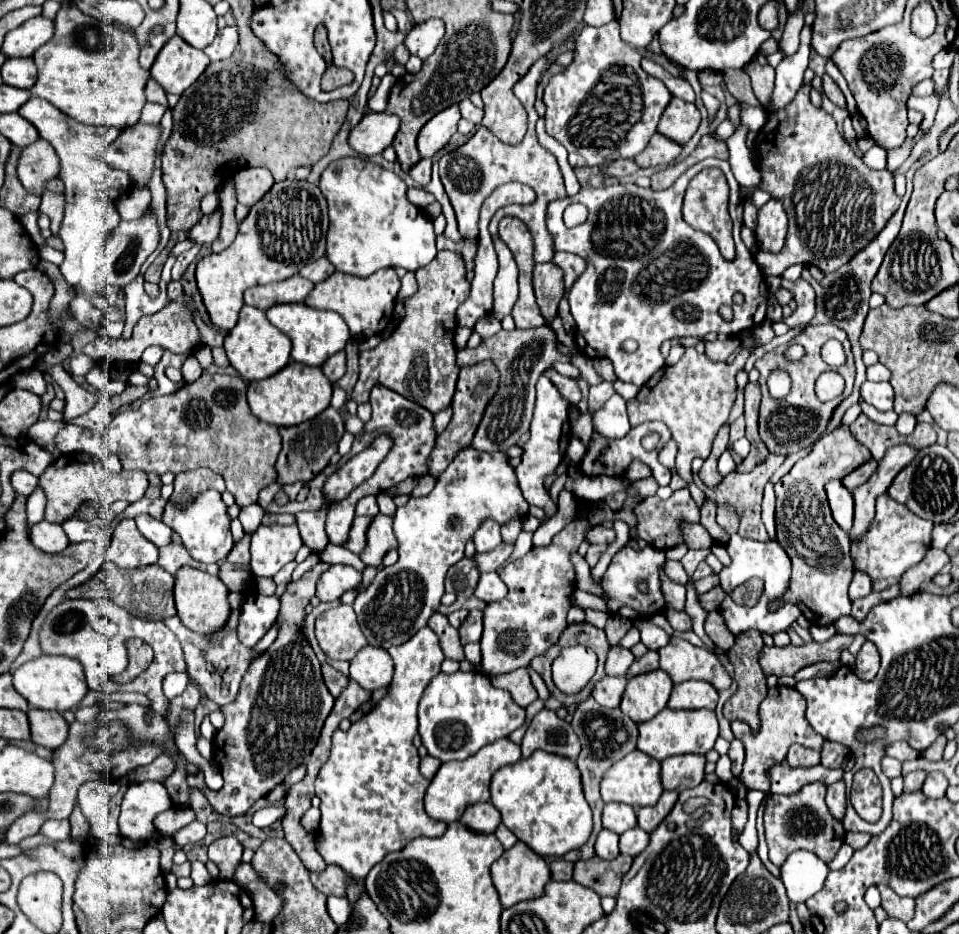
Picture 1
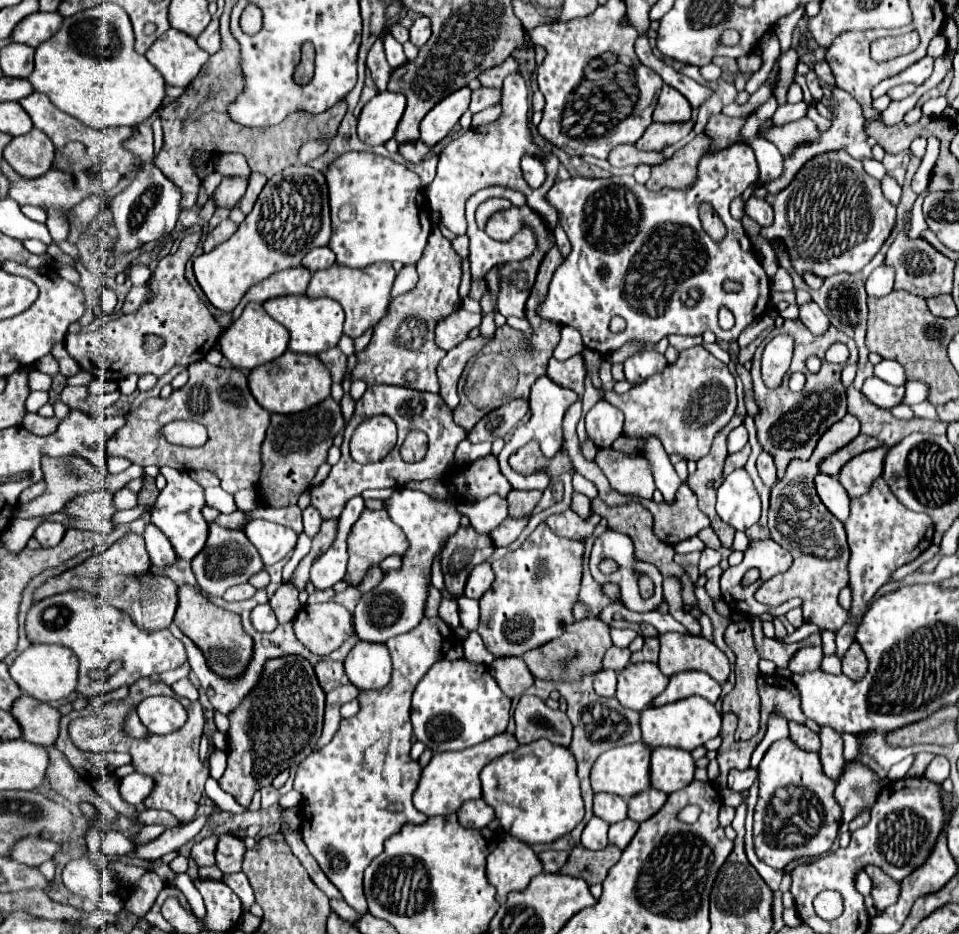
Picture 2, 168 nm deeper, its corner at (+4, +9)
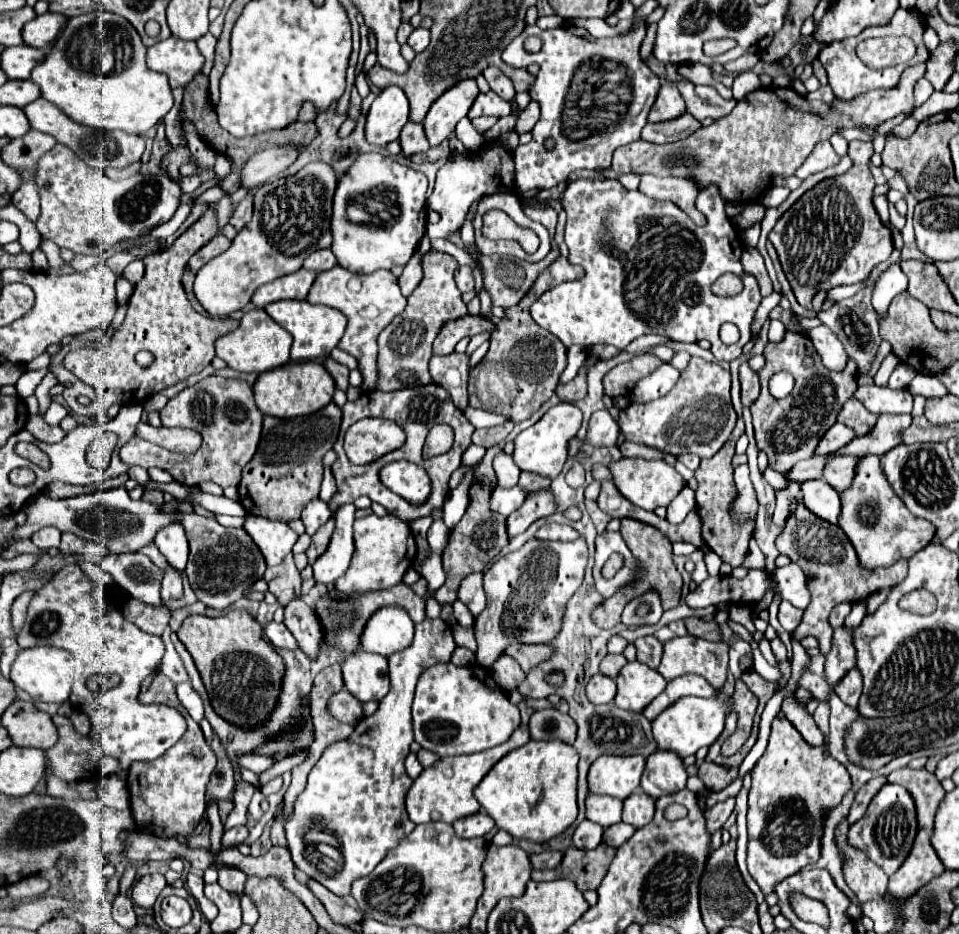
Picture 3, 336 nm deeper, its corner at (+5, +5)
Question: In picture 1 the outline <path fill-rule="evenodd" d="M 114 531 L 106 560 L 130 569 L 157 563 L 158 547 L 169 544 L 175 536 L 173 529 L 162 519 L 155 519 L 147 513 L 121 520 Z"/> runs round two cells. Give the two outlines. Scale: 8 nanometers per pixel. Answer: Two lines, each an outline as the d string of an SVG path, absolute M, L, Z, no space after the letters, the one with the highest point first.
M141 513L134 516L134 520L139 532L155 546L165 546L174 540L173 529L164 524L162 519L155 519L150 514Z
M134 519L121 520L114 531L106 560L130 569L157 563L158 547L139 532Z

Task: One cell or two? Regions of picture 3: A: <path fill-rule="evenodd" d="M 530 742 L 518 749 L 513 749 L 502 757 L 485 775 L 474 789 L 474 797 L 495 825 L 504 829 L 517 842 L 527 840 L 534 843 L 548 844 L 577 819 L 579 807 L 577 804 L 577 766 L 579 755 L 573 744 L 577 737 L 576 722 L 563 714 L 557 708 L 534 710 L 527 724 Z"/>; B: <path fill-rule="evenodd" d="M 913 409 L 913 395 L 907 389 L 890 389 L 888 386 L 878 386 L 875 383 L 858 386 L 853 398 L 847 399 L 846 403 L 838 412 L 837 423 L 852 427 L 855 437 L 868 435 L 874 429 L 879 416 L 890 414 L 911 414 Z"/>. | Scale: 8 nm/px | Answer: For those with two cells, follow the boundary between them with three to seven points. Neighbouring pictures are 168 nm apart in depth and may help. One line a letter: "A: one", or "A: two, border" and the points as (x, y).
A: two, border (530, 740), (559, 739), (572, 745)
B: two, border (853, 398), (857, 399), (871, 412), (879, 415)

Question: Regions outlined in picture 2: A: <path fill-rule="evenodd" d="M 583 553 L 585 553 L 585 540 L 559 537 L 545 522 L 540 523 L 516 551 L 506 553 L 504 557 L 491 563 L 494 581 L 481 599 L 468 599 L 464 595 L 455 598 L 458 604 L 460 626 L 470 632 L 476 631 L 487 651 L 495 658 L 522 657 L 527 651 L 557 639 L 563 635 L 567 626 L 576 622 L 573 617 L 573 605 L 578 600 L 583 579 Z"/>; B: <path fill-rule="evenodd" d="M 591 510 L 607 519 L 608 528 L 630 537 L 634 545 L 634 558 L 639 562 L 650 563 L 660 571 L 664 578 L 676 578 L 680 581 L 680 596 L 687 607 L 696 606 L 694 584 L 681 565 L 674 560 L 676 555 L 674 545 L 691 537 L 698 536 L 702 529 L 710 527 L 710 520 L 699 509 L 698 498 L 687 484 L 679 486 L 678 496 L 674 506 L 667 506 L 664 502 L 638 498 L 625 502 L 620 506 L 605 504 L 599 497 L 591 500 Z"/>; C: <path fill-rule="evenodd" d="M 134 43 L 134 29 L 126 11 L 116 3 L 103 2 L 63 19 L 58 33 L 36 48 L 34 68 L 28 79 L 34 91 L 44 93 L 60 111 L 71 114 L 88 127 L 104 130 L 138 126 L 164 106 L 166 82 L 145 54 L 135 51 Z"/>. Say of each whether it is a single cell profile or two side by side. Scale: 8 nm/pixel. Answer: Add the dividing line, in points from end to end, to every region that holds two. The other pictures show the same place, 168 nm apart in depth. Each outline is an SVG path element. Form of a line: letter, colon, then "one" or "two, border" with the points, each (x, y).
A: two, border (478, 600), (479, 620), (476, 630)
B: two, border (637, 499), (652, 516), (654, 534), (660, 540), (673, 546)
C: one

